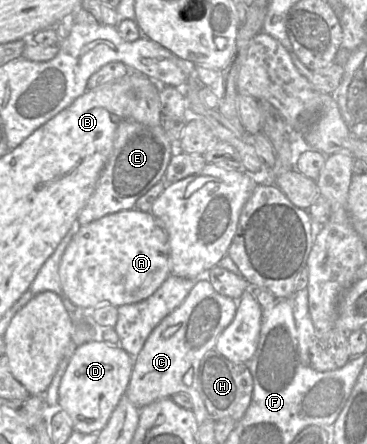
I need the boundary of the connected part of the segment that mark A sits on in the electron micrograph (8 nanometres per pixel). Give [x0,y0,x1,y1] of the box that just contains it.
[59,208,170,310]

